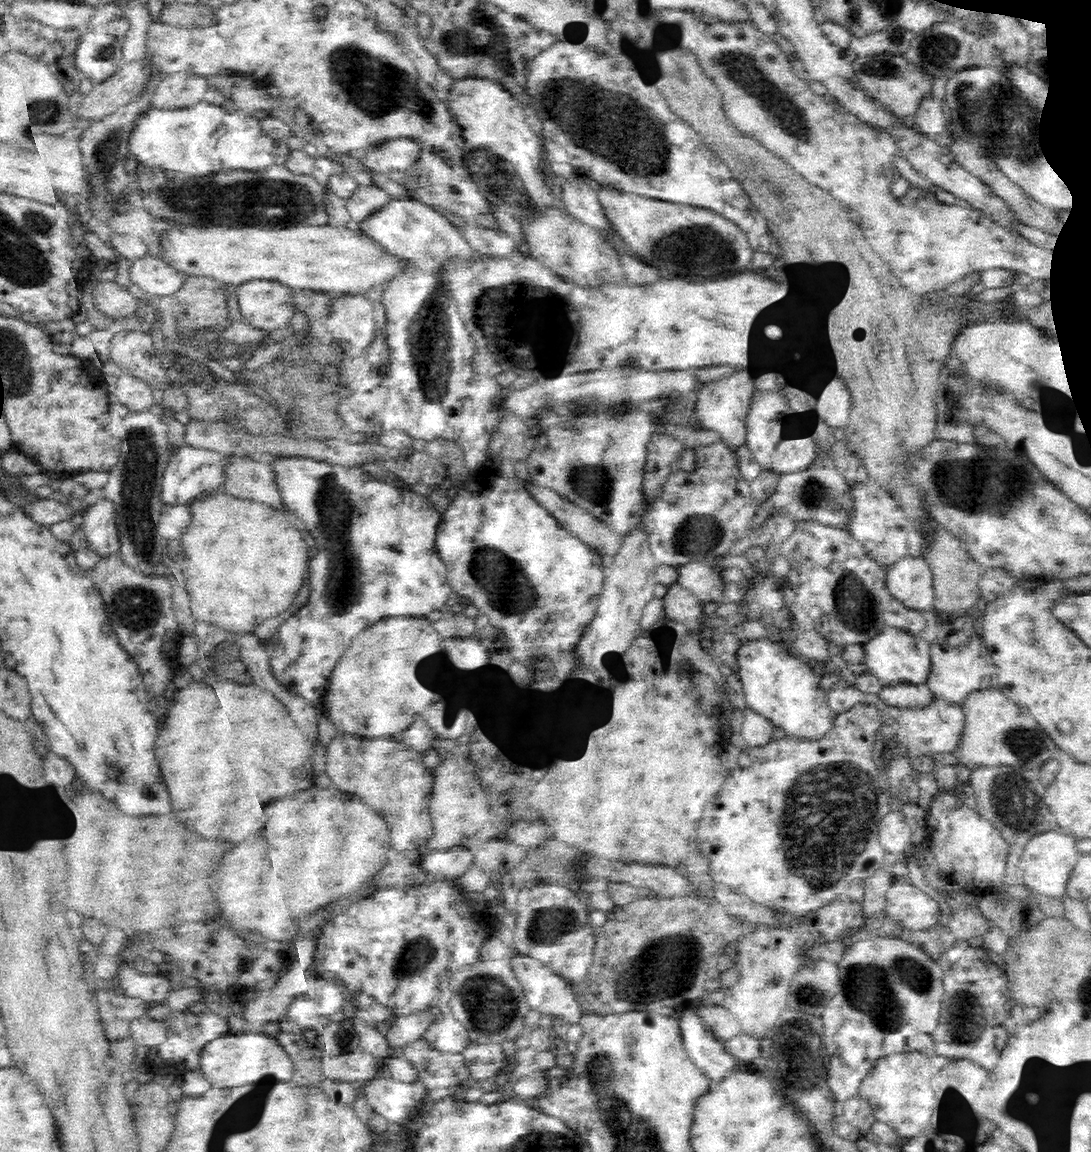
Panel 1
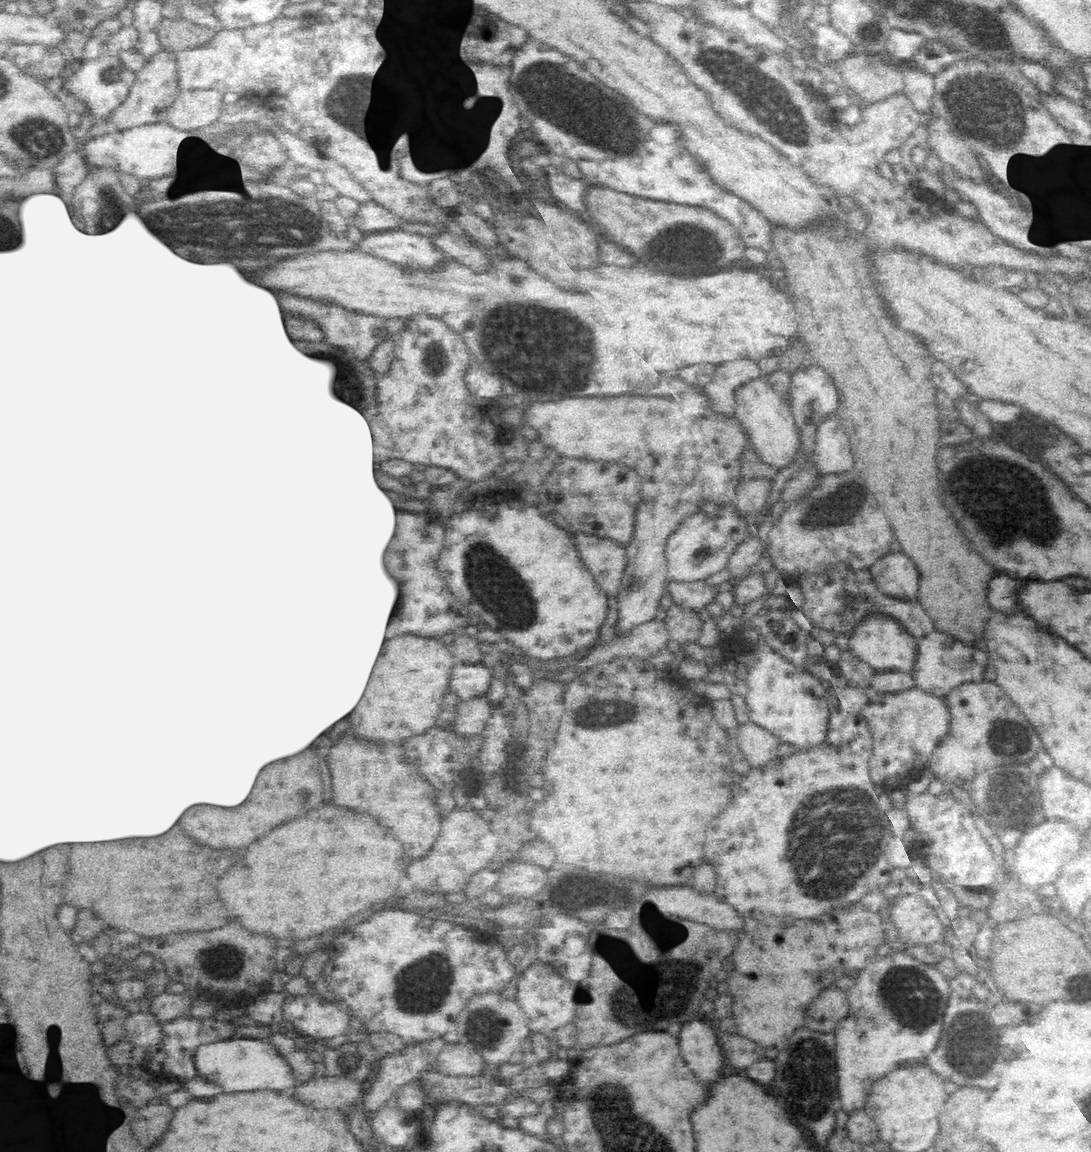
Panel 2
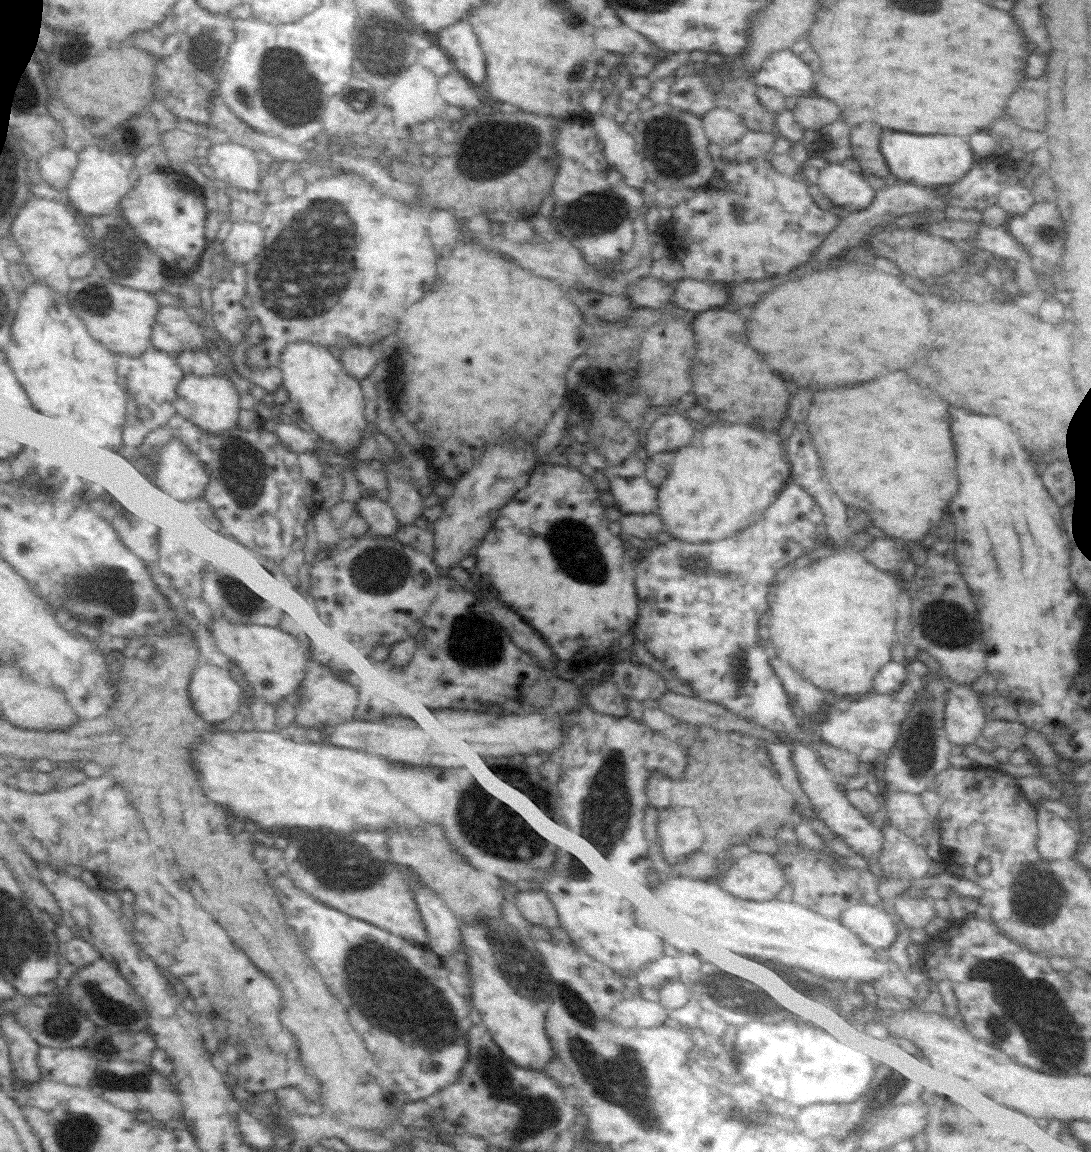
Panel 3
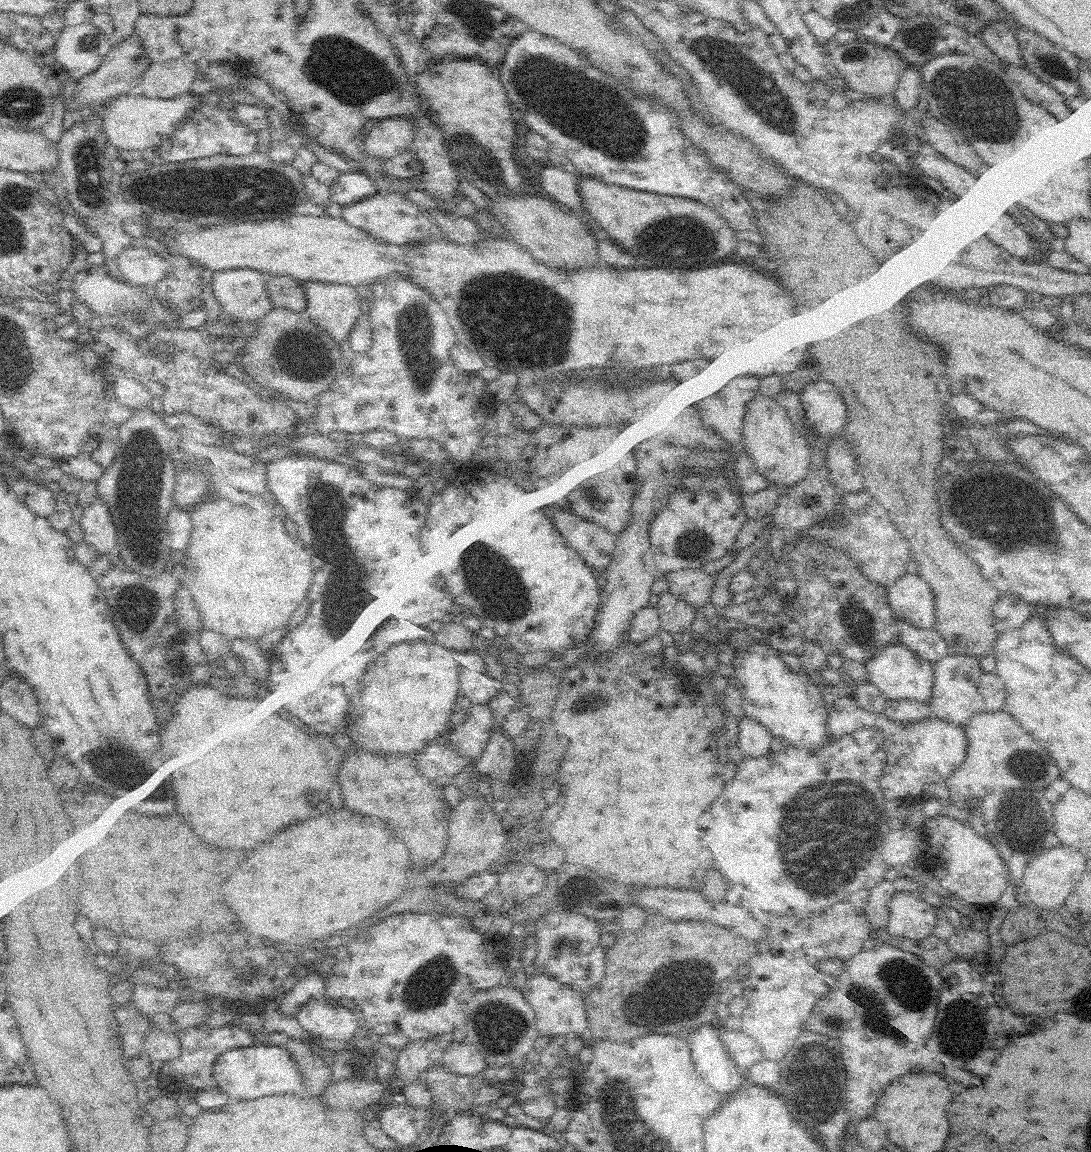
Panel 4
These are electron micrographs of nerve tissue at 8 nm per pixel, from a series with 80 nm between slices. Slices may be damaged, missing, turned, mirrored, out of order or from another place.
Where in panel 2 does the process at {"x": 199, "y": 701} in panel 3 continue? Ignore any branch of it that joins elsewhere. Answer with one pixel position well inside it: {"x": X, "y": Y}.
{"x": 814, "y": 395}

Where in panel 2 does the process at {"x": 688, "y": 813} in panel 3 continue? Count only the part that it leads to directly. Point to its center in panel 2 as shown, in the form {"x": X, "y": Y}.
{"x": 359, "y": 335}

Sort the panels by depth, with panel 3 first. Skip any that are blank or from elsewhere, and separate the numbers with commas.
3, 1, 4, 2

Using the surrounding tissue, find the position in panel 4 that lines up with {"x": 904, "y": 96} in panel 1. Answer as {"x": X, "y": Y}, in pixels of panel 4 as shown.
{"x": 887, "y": 82}

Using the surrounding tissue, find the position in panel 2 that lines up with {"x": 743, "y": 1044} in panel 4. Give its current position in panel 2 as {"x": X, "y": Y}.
{"x": 736, "y": 1042}

